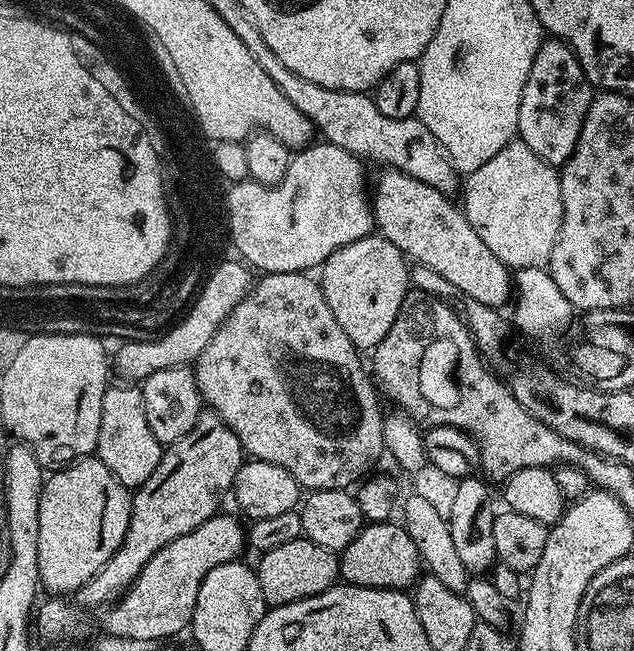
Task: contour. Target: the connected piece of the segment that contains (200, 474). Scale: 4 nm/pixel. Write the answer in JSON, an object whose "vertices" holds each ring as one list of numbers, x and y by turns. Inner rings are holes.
{"vertices":[[201,411,200,419,186,435,164,448,158,470,146,478,141,488,131,493,130,522,122,546,114,550,98,574,77,590,75,603,81,609,115,605,162,546,174,542,174,538,182,538,182,534,190,534,190,530,198,530,202,522,221,511,220,503,231,493,234,478,245,459,246,453,238,442,238,434,222,422,217,412]]}

